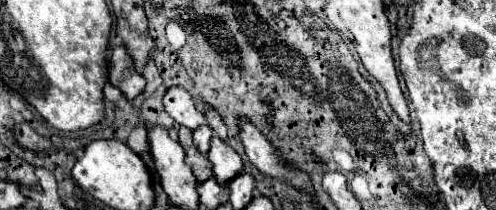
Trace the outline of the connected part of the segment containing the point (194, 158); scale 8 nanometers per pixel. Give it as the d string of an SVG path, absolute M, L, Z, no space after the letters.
M179 128L179 144L183 146L183 150L185 150L185 154L187 154L187 164L193 168L193 174L197 176L197 180L199 182L205 182L207 178L211 178L213 176L213 172L211 172L211 162L209 162L209 158L207 156L203 156L197 148L195 148L195 144L193 144L193 140L191 140L191 130L187 130L187 128Z

